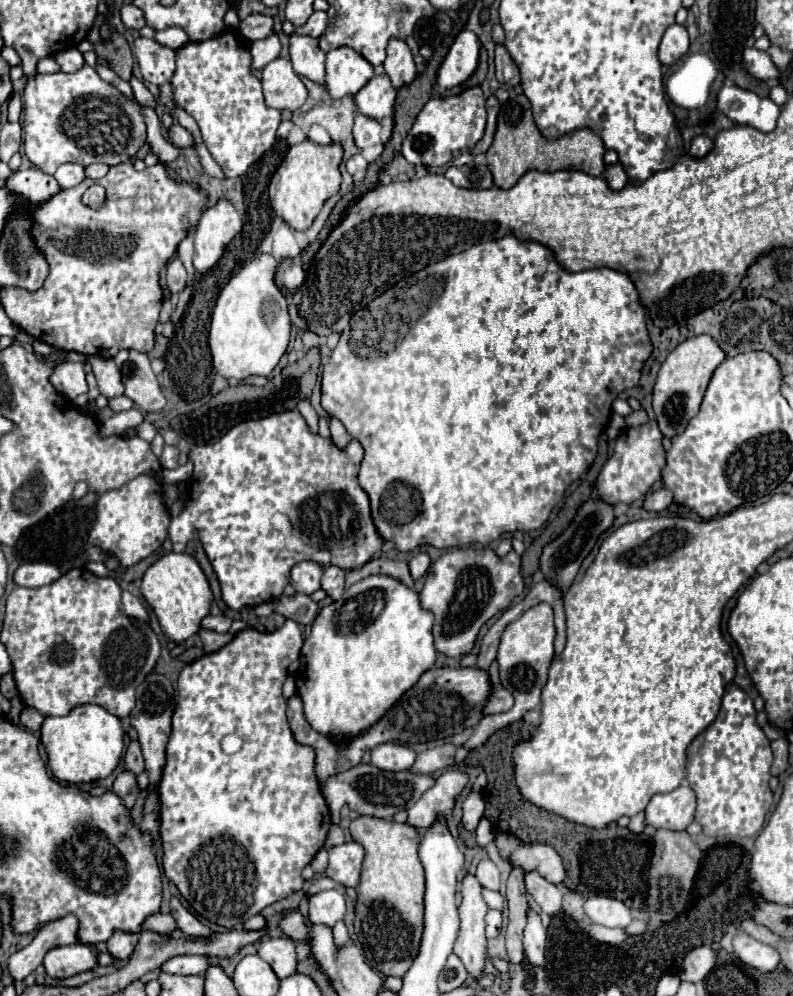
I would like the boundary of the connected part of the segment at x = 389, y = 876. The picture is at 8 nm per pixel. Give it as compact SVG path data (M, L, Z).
M360 816L350 824L352 840L364 848L362 880L358 884L358 902L356 902L356 920L354 928L358 940L364 948L364 954L372 968L384 976L404 976L416 958L420 946L420 932L424 928L424 868L418 858L418 832L410 824L398 824L384 818Z

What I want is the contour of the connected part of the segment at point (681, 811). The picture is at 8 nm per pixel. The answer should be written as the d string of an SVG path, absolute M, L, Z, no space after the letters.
M688 784L678 786L668 794L656 794L644 810L644 820L648 826L666 830L686 830L694 820L696 796Z

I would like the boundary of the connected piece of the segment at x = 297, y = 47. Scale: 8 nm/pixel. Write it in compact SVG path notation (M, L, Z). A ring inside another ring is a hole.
M290 34L290 60L296 74L324 84L324 56L316 38Z

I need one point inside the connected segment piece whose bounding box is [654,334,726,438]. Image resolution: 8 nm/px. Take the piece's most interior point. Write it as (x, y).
(682, 379)

